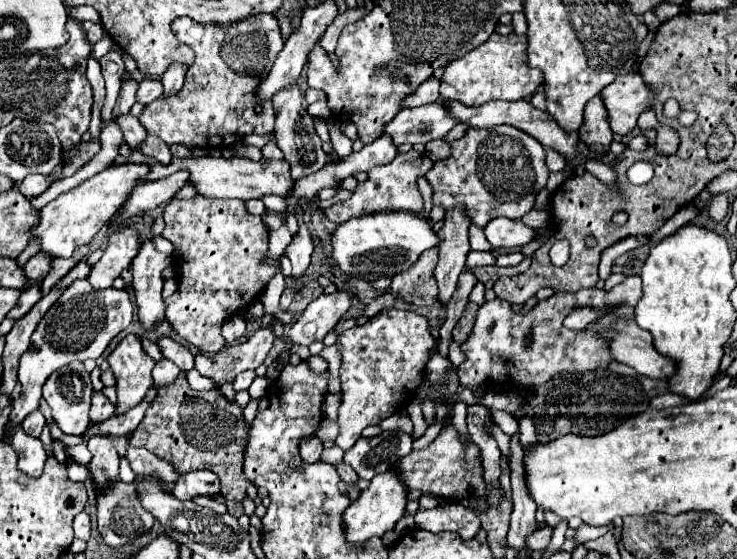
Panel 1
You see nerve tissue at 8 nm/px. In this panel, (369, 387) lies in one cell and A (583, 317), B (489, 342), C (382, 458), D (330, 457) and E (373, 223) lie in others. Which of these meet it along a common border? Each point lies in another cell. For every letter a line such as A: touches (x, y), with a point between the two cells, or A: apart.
A: apart
B: apart
C: touches (353, 444)
D: touches (339, 447)
E: apart

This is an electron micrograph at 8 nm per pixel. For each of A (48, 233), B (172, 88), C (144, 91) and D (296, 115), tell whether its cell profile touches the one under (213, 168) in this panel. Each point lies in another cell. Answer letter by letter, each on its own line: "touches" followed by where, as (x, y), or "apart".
A: touches (146, 172)
B: apart
C: apart
D: touches (289, 169)

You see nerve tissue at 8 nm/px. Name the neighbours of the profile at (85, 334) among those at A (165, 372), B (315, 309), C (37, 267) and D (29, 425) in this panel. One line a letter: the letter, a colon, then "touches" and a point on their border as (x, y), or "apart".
A: apart
B: apart
C: apart
D: touches (28, 413)

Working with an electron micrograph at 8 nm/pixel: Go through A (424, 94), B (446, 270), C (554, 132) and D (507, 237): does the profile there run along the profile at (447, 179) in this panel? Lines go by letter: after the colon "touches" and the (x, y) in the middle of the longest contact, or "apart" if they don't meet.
A: apart
B: touches (462, 209)
C: touches (523, 132)
D: touches (493, 219)

